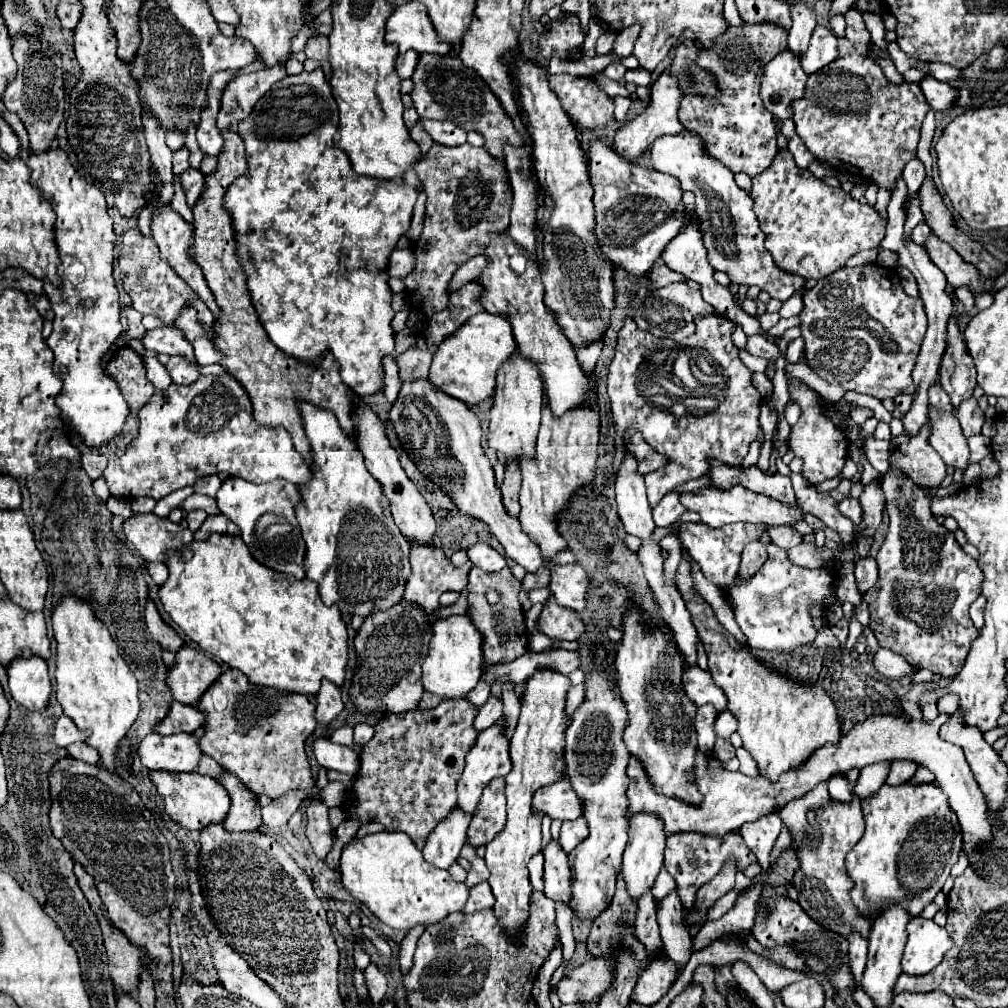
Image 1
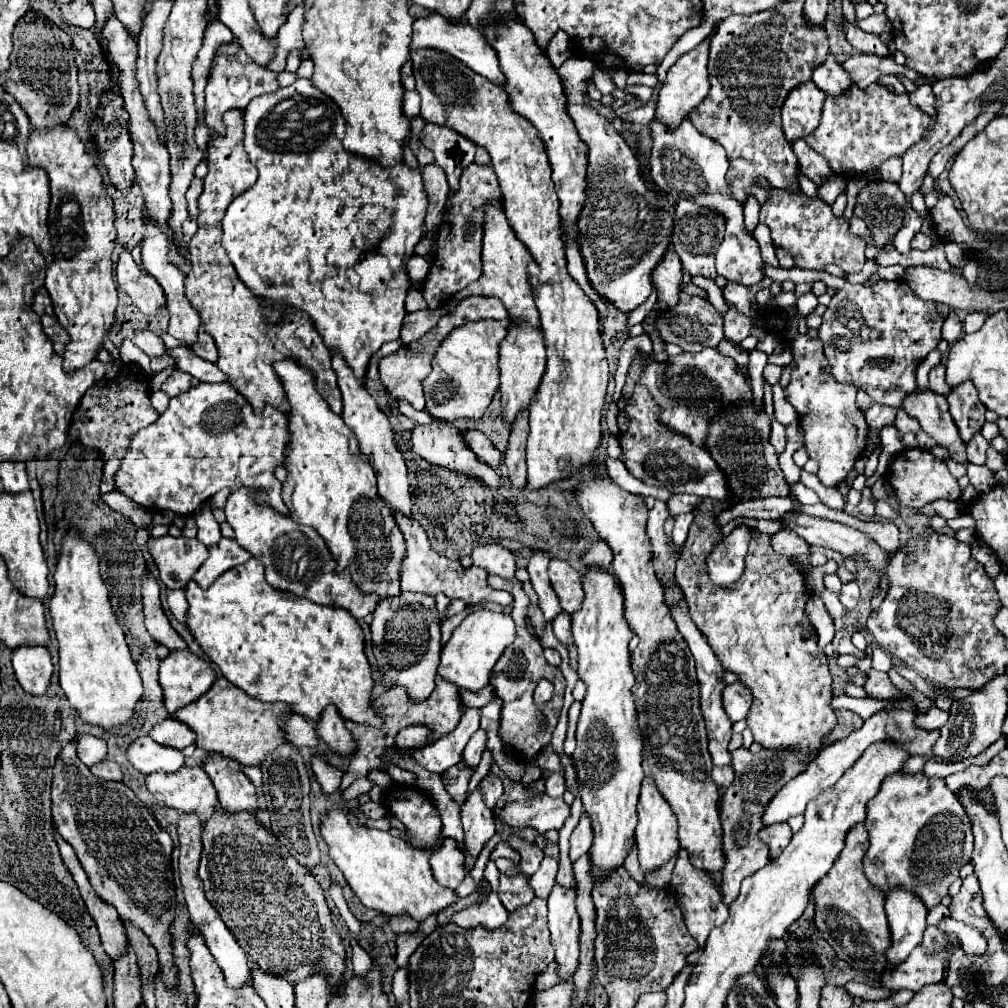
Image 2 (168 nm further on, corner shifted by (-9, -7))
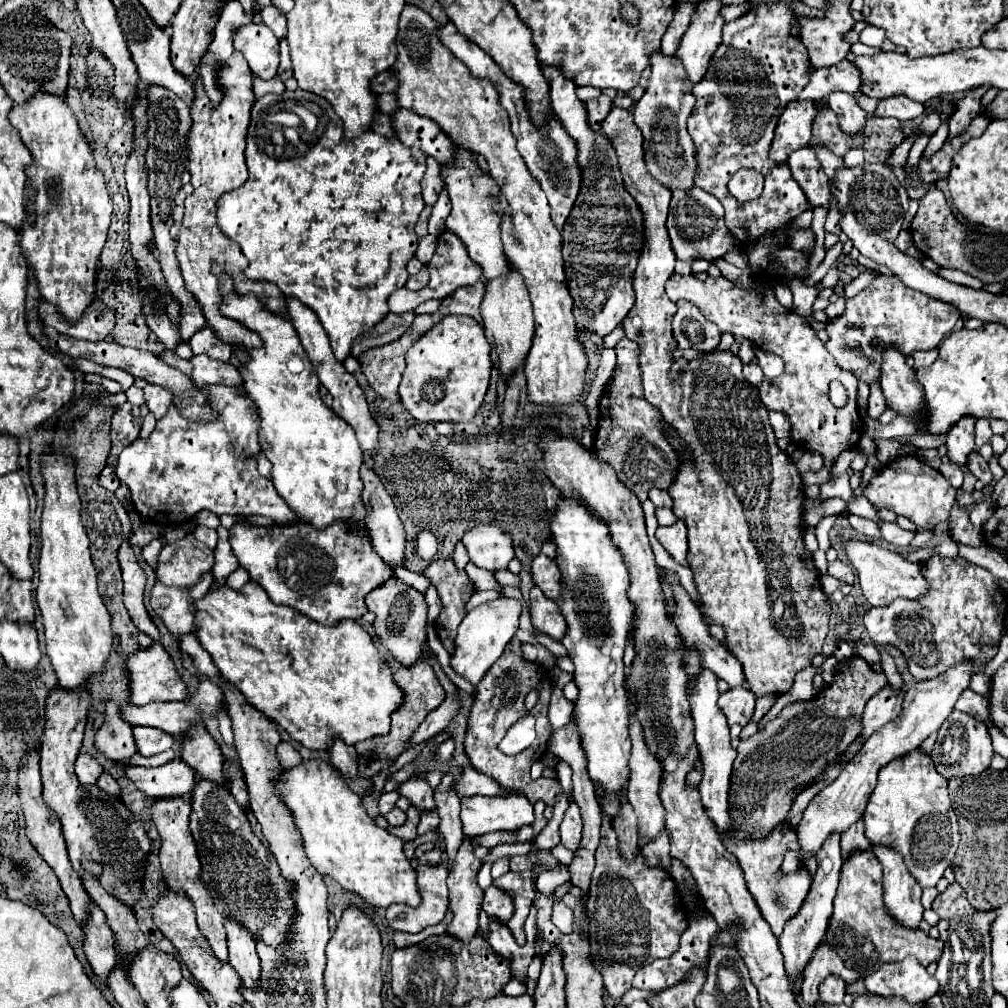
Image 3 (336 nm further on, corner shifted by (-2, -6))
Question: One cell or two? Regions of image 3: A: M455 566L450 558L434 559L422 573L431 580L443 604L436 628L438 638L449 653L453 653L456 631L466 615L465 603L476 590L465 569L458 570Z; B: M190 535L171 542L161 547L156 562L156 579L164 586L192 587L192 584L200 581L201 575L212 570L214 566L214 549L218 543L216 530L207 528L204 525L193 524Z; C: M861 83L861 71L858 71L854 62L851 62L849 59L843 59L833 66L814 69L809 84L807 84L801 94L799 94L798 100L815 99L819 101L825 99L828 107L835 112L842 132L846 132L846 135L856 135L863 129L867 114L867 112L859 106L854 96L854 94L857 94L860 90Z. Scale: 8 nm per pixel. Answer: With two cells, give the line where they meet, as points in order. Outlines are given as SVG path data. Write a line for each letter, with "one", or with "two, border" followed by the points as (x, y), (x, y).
A: one
B: two, border (191, 533), (196, 539), (213, 550)
C: two, border (853, 95), (846, 91), (834, 89), (825, 98)

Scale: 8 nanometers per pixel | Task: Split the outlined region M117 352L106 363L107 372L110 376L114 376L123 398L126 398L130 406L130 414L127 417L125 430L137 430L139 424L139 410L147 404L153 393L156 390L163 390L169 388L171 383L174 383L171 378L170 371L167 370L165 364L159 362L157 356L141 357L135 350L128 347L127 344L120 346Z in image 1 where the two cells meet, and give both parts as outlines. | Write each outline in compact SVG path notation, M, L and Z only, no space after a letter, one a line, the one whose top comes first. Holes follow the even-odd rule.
M127 344L118 349L106 363L106 368L109 375L114 376L119 383L121 394L130 406L125 430L137 430L139 410L147 404L156 388L147 381L142 357Z
M144 356L142 359L146 368L147 381L151 382L156 390L167 389L171 383L174 383L170 371L165 364L159 362L157 356Z

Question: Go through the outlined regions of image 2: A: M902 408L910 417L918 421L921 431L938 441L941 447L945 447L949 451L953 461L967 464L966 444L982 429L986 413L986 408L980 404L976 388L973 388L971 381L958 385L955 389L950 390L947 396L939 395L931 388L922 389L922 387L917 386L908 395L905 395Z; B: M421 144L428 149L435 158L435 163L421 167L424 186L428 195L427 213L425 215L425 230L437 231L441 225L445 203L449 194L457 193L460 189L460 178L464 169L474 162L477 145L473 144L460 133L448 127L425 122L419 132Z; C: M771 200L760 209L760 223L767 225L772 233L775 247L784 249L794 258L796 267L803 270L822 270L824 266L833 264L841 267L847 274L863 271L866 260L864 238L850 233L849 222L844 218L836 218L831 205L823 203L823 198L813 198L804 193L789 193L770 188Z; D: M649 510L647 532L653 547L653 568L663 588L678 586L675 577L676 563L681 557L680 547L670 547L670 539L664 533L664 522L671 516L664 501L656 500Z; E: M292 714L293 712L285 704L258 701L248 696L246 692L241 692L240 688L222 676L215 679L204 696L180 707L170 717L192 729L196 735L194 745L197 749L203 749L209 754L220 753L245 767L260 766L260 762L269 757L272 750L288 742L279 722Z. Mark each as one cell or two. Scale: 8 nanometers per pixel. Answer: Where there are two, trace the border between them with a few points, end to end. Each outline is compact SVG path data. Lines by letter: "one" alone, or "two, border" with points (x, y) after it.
A: two, border (947, 396), (946, 400), (951, 419), (959, 434), (959, 438), (965, 444)
B: two, border (434, 163), (443, 170), (450, 192)
C: one
D: one
E: one

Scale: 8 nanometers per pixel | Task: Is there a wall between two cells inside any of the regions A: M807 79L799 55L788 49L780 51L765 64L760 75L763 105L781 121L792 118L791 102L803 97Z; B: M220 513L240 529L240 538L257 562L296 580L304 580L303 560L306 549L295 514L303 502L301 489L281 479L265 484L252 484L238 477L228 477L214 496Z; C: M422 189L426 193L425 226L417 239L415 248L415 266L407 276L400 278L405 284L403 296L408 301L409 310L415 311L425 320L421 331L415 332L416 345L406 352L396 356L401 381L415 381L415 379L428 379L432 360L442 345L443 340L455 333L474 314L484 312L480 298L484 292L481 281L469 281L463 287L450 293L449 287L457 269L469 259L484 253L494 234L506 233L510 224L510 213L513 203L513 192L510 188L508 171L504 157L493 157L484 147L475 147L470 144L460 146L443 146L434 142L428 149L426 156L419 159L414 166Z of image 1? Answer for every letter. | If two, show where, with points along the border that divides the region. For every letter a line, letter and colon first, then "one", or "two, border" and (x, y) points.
A: one
B: one
C: two, border (450, 293), (445, 310), (434, 314), (426, 321)

